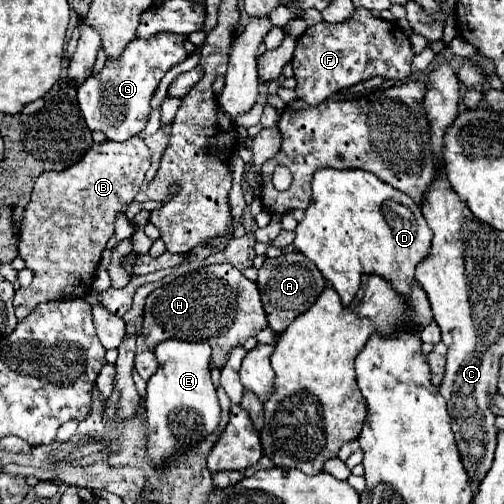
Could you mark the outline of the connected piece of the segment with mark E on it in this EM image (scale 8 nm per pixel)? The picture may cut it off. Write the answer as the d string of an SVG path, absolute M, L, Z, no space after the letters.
M165 340L155 348L159 360L157 372L147 382L145 416L147 416L147 458L157 474L167 464L185 454L191 446L197 446L203 438L213 434L221 420L221 408L217 392L211 384L209 356L211 346L207 342L181 342Z

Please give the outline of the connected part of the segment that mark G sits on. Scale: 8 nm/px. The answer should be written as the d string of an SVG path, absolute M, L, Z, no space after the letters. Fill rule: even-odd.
M159 32L147 40L137 38L127 46L121 58L107 60L105 68L97 76L87 78L87 82L77 88L77 102L89 130L103 132L107 140L115 142L125 142L137 136L149 120L149 100L157 84L171 66L187 58L183 40L185 38L179 34L167 32Z

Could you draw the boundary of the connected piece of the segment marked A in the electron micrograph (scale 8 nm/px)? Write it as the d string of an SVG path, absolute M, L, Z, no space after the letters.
M289 252L279 258L265 260L265 264L259 268L257 286L261 290L261 302L267 312L269 326L277 334L281 334L299 314L303 314L305 310L311 308L311 304L317 300L317 296L325 288L325 280L309 258L305 258L299 252Z

